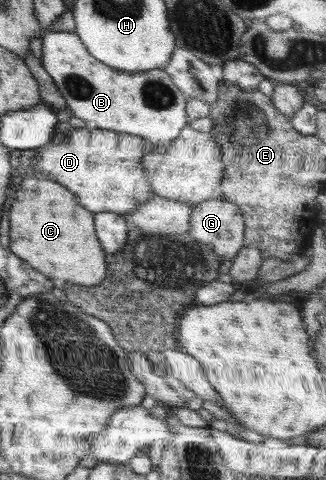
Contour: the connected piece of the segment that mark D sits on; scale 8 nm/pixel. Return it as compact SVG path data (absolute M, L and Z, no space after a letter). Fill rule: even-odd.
M95 126L83 127L69 131L62 140L56 140L52 134L46 145L35 148L36 159L31 170L48 174L54 182L68 188L78 200L78 204L90 212L106 212L108 210L108 212L122 215L138 209L138 206L154 197L152 186L144 174L143 160L140 160L142 156L146 155L144 149L144 140L138 136L117 133Z

